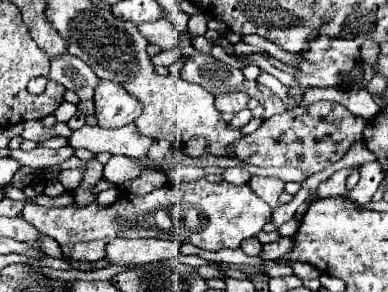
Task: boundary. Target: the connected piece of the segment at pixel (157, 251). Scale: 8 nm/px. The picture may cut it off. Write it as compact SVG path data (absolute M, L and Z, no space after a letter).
M116 238L106 244L106 260L110 264L146 264L166 258L176 258L180 254L180 244L174 240L156 238Z

